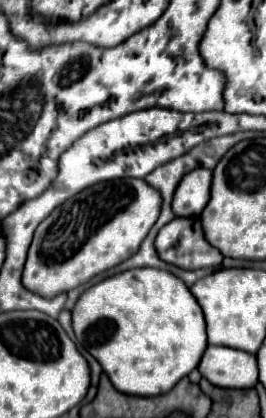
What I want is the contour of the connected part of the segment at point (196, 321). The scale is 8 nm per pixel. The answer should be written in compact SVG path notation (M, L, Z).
M134 268L110 276L88 288L72 310L72 328L80 344L100 362L114 388L132 396L158 396L174 388L200 362L206 350L206 324L188 286L174 274L158 268Z

